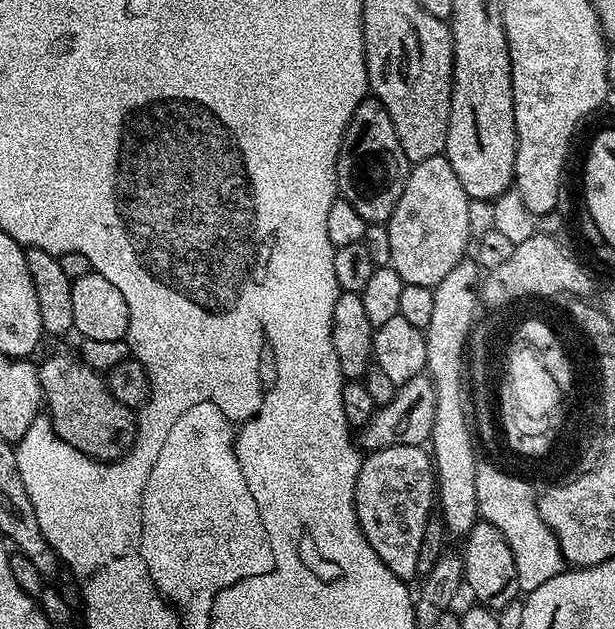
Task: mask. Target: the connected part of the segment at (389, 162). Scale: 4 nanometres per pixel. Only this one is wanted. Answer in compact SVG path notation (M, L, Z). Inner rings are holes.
M364 99L346 126L336 159L339 199L350 202L350 206L354 206L354 210L358 210L358 214L362 214L369 224L383 224L392 217L394 206L398 206L398 198L402 198L402 190L406 190L409 171L410 165L406 154L402 154L398 134L394 134L390 114L386 114L380 100Z

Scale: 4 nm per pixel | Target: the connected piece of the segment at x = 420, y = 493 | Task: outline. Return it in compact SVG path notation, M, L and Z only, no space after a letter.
M421 445L380 448L360 463L355 482L355 512L360 529L378 558L405 582L416 576L418 552L435 494L431 457Z

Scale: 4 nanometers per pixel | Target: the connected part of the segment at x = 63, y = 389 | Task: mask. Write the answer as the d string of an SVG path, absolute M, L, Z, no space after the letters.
M75 351L52 352L44 361L39 361L38 367L46 415L52 419L52 428L58 434L58 438L62 438L62 442L86 454L91 460L101 462L115 462L132 449L132 444L136 440L137 413L122 402L118 402L118 398L114 398L109 381L101 373L80 359Z

